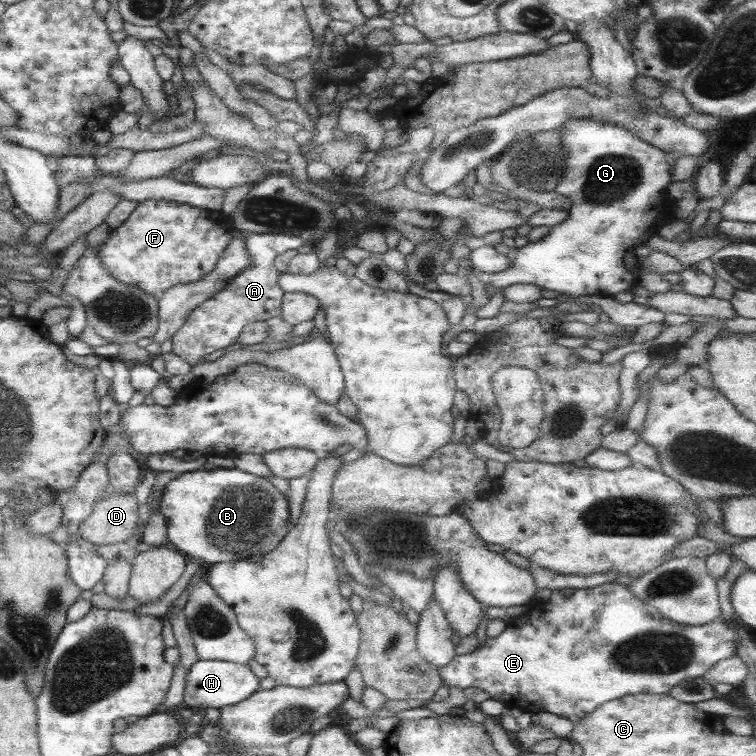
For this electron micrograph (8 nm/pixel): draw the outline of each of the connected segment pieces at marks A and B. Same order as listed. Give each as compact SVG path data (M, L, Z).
M248 233L245 250L249 256L249 268L226 281L223 288L192 309L185 322L170 338L171 352L192 367L203 363L201 358L213 350L223 349L235 343L246 324L279 317L284 292L277 286L279 272L273 270L272 260L285 250L295 250L302 244L304 240L292 234Z
M219 467L215 470L180 473L167 482L158 505L161 516L165 518L166 542L183 555L203 560L206 567L263 556L272 551L289 531L288 501L283 494L279 494L265 477L253 476L239 469Z

